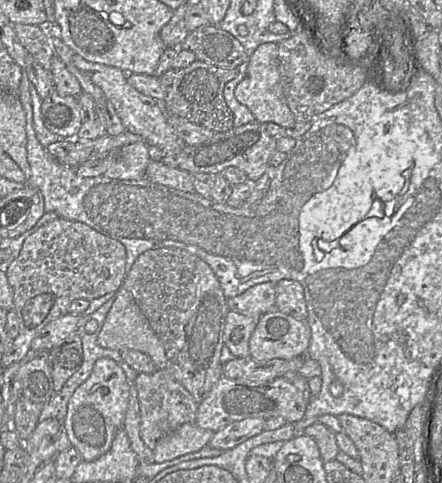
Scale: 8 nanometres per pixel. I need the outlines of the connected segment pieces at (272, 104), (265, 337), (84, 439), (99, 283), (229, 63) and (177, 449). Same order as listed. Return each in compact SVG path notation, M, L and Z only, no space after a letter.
M276 43L261 44L249 57L245 77L236 86L234 95L260 123L275 123L288 128L296 122L282 92L278 69L278 44Z
M272 309L260 317L250 337L250 356L260 361L273 359L291 360L296 357L307 356L310 338L311 328L307 320L298 320L277 309Z
M98 359L89 378L69 399L62 422L71 445L78 450L84 461L96 460L110 449L116 432L123 428L128 400L129 385L123 369L113 359Z
M64 218L47 222L29 235L19 255L11 263L4 264L9 285L13 290L13 309L19 320L19 334L12 345L3 353L1 364L4 369L21 361L31 351L31 342L37 334L51 321L68 314L68 307L75 299L93 300L108 293L116 293L122 288L127 274L127 256L125 246L90 226Z
M213 24L189 32L178 49L192 51L197 60L226 69L237 68L248 59L235 37Z
M194 422L183 424L158 441L153 449L155 462L162 463L196 452L208 445L214 434L214 431L200 428Z

